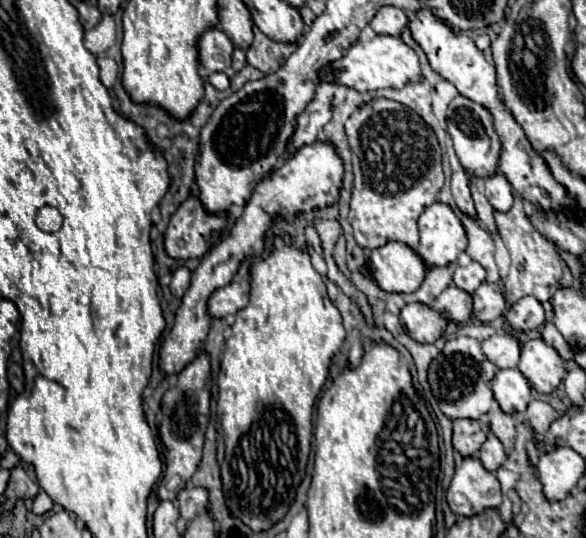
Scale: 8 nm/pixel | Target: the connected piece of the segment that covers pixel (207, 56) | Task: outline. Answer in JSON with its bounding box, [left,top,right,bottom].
[198,28,234,72]

